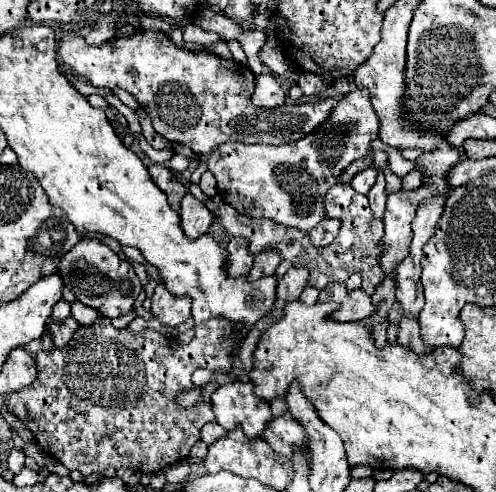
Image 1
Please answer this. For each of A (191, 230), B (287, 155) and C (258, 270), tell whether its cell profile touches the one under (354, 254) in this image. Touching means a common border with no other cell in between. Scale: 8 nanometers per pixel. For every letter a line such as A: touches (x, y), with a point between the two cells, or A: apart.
A: touches (209, 209)
B: touches (260, 217)
C: touches (273, 249)

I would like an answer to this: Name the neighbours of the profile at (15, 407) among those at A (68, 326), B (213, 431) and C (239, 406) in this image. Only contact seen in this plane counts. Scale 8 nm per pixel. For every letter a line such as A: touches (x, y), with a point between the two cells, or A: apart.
A: touches (69, 340)
B: touches (203, 426)
C: touches (212, 405)

